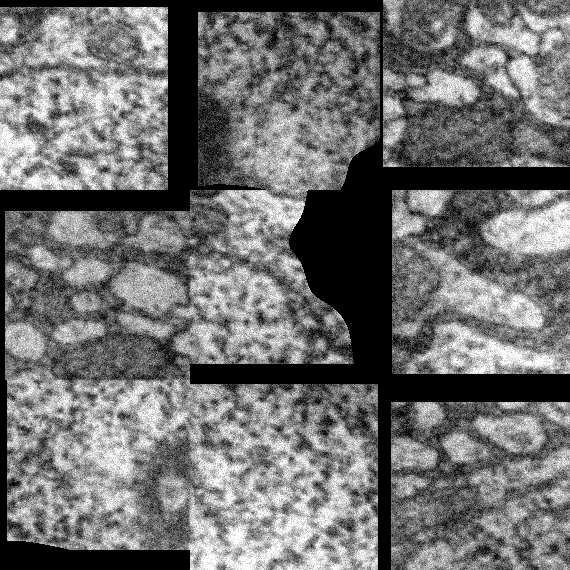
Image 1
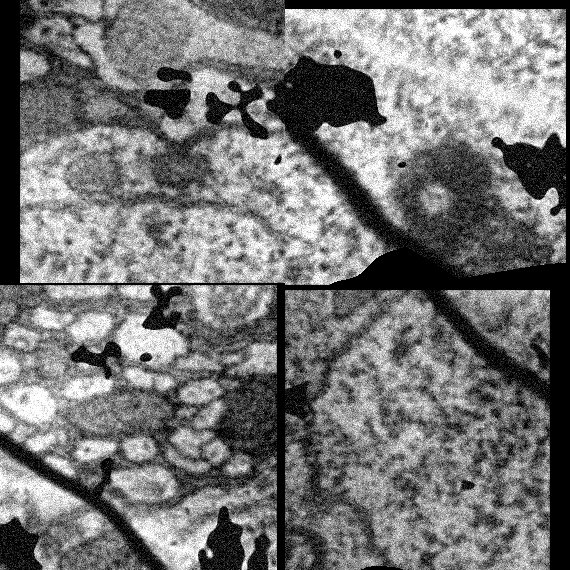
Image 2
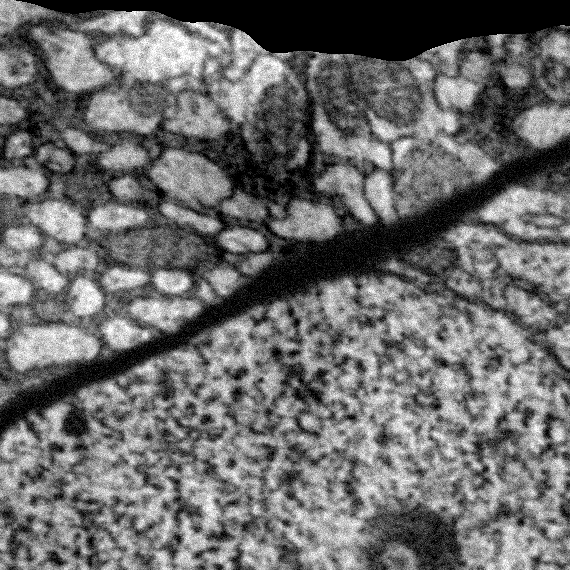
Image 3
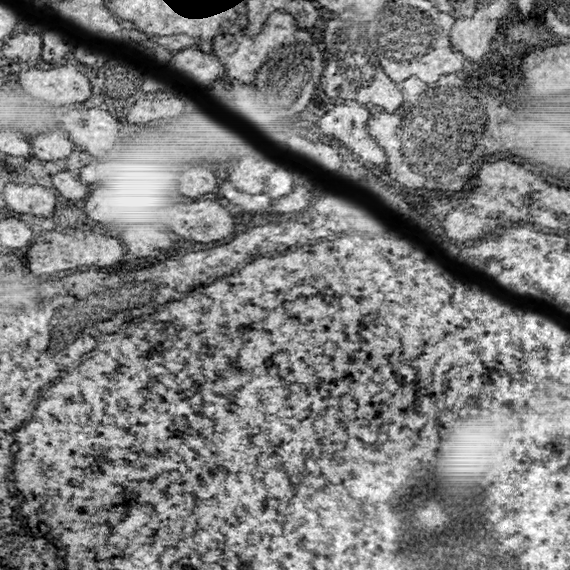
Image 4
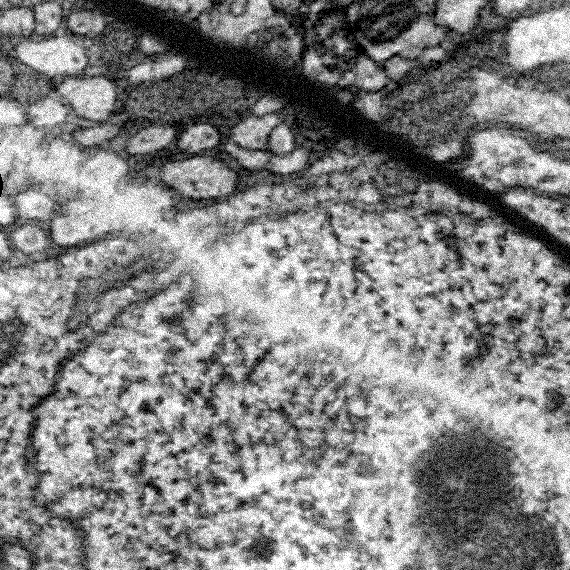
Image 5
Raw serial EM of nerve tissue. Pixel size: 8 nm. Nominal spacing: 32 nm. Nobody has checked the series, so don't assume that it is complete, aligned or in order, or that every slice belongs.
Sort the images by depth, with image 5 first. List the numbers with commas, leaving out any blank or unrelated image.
5, 4, 2, 1, 3

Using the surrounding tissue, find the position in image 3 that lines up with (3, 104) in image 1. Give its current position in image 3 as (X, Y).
(244, 330)

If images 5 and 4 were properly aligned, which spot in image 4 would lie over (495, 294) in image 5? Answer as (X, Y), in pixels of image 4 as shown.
(502, 325)

